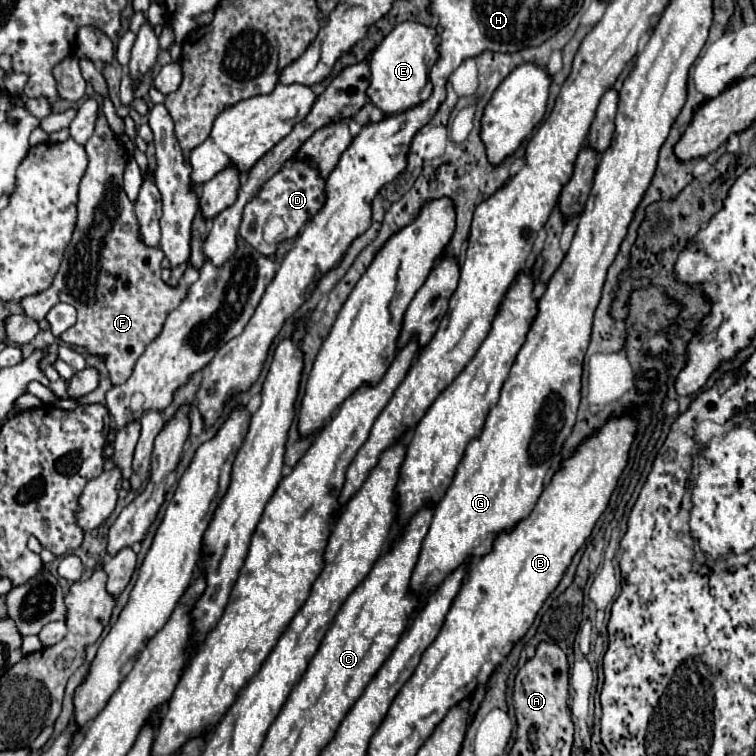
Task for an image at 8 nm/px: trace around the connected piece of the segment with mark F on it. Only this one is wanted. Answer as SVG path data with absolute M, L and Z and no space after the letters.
M100 114L96 130L86 142L86 154L90 162L80 182L78 222L60 272L52 286L40 294L24 296L20 306L26 316L40 322L56 304L72 304L78 310L78 322L62 340L86 346L92 354L104 354L112 384L124 384L140 354L160 334L166 316L180 304L188 286L196 282L198 270L188 268L176 288L162 282L160 262L164 254L158 248L148 248L142 240L134 204L122 188L128 152L110 130L104 114Z

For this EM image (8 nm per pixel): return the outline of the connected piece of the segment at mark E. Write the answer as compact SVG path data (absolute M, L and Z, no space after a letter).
M402 22L398 24L372 52L370 56L370 88L368 98L374 106L388 114L404 112L412 106L418 106L420 92L428 82L428 62L432 60L432 54L438 54L438 44L434 42L438 36L436 28L420 24L420 22Z

